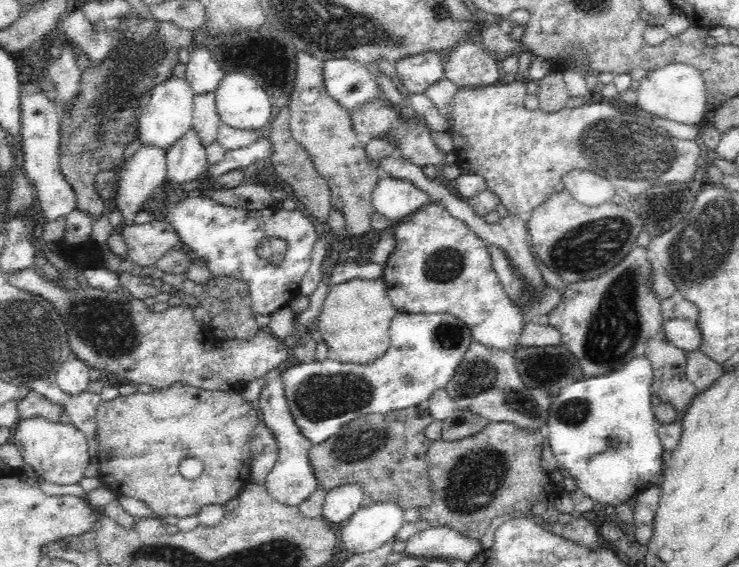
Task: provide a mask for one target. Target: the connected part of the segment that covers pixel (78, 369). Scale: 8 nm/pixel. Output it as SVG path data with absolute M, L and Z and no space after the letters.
M74 356L63 362L57 370L57 385L67 396L78 396L86 393L91 382L89 367L82 359Z

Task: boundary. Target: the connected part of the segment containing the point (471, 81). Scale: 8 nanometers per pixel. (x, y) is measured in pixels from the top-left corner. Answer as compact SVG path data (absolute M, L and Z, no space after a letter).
M470 38L454 49L452 53L442 54L442 56L444 58L444 69L446 69L446 81L452 82L457 88L480 87L501 82L502 75L498 58L484 51L477 38Z

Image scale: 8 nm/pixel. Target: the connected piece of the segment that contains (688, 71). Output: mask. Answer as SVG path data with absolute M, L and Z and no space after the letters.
M671 63L648 73L640 81L636 106L641 112L650 112L653 116L660 116L684 125L698 125L706 114L707 86L702 74L688 64Z

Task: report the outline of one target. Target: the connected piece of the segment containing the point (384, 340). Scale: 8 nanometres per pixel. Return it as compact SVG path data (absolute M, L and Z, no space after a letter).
M383 275L375 280L354 278L344 283L332 285L326 294L321 309L320 316L316 317L316 330L320 332L322 340L332 350L338 352L340 362L371 362L372 359L378 358L390 347L391 333L389 332L389 326L397 308L392 304L391 298L388 296Z

